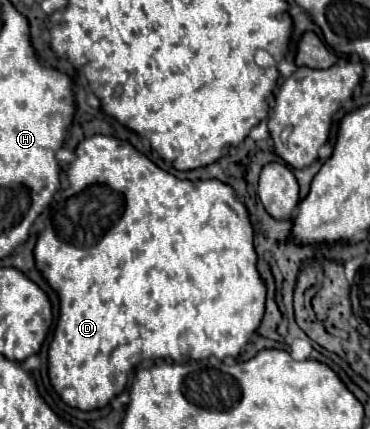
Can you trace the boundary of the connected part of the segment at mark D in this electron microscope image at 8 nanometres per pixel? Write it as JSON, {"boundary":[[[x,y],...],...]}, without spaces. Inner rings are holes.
{"boundary":[[[90,136],[82,140],[76,148],[76,160],[68,168],[68,180],[70,188],[60,190],[54,196],[54,202],[44,210],[44,230],[38,236],[34,258],[36,266],[48,280],[48,284],[58,292],[60,296],[60,318],[54,330],[54,340],[50,344],[48,352],[48,376],[54,386],[54,390],[60,394],[60,398],[76,406],[80,410],[94,410],[104,408],[114,396],[118,396],[128,382],[128,372],[134,370],[134,366],[140,360],[156,360],[156,358],[170,358],[174,362],[186,362],[186,360],[202,360],[208,356],[216,358],[238,358],[250,336],[256,332],[256,328],[262,322],[264,310],[266,310],[266,284],[262,276],[258,274],[258,254],[254,250],[254,228],[250,224],[248,210],[244,202],[238,200],[236,192],[230,184],[224,184],[220,180],[180,180],[174,174],[158,168],[150,158],[146,158],[142,152],[138,152],[130,142],[114,138],[114,136]]]}

